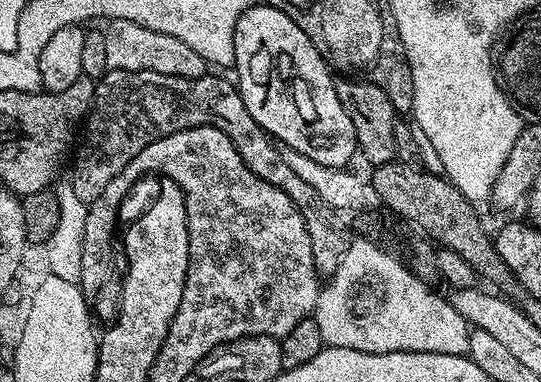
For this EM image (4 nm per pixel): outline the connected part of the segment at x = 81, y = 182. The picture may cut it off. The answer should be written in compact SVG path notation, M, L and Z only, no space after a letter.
M116 68L107 71L95 83L94 102L84 121L86 133L83 136L81 133L78 153L76 148L72 156L74 169L70 172L70 188L75 198L83 202L95 200L104 191L104 186L108 186L108 178L116 178L116 174L120 174L120 170L124 170L124 166L144 150L144 146L180 130L212 126L228 134L232 146L236 146L252 174L264 178L264 182L276 190L284 190L284 194L292 198L304 218L308 238L312 238L312 262L316 262L319 277L333 276L340 262L344 262L344 254L348 254L352 239L346 225L347 217L339 209L328 206L311 184L302 181L292 171L292 166L284 162L282 148L259 126L256 118L248 114L248 106L244 106L244 98L237 87L222 77L225 75L214 75L218 76L207 74L193 80L172 74L156 74L152 70L129 72Z

